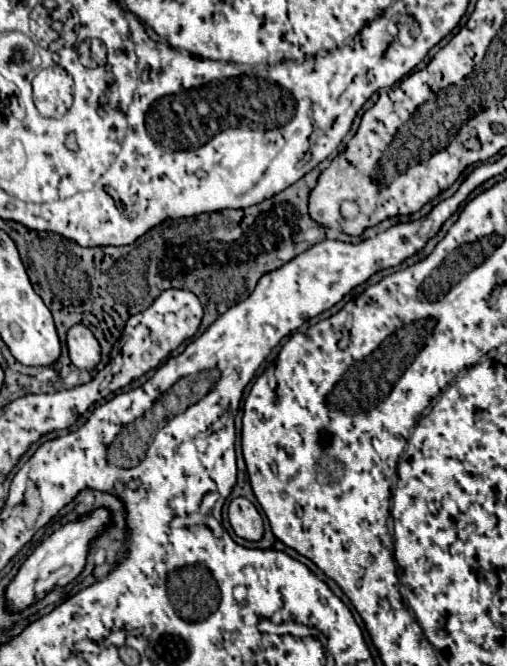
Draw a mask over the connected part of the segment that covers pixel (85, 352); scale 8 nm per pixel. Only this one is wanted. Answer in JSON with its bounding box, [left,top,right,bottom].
[68,325,102,371]

